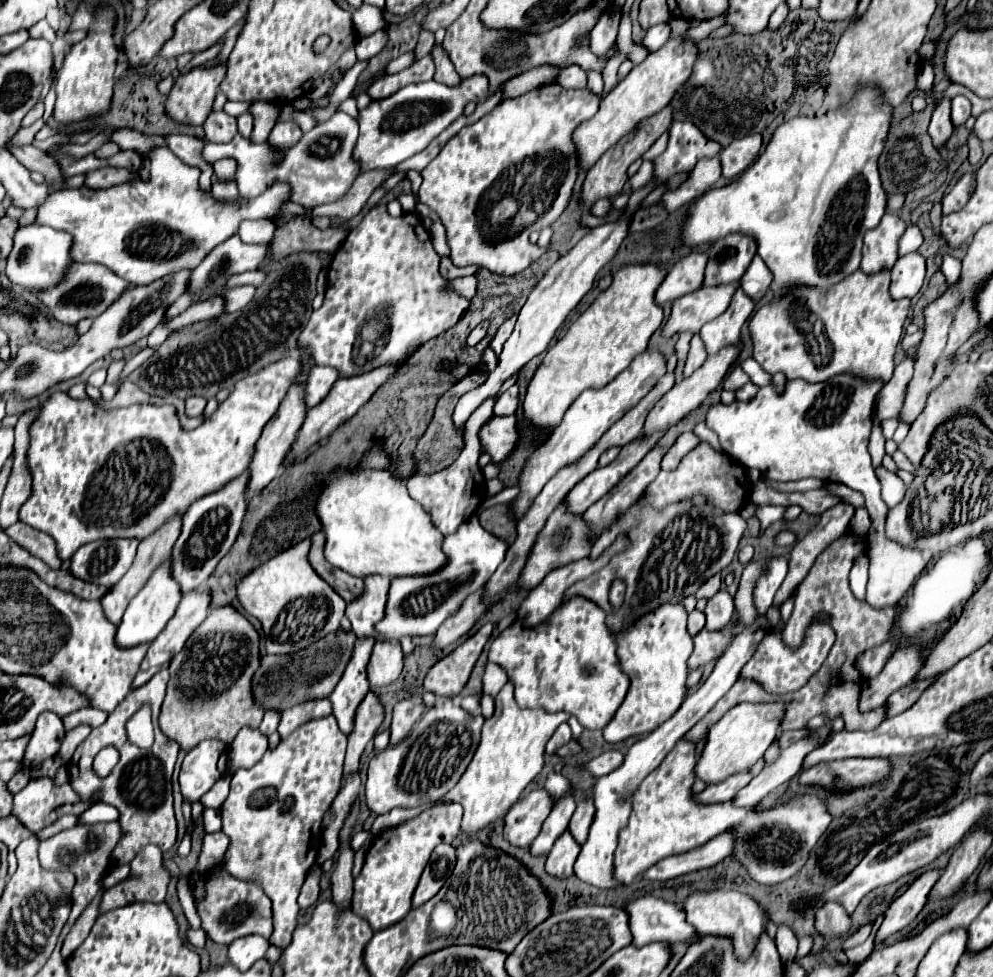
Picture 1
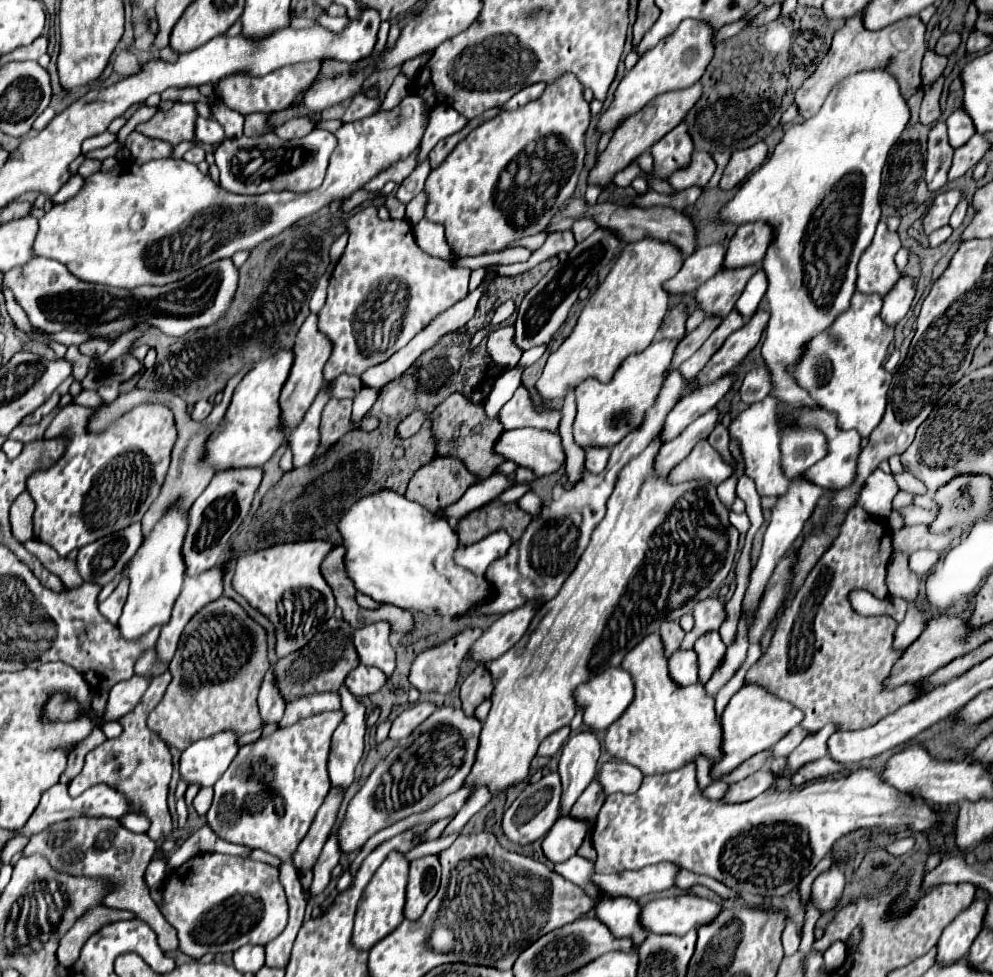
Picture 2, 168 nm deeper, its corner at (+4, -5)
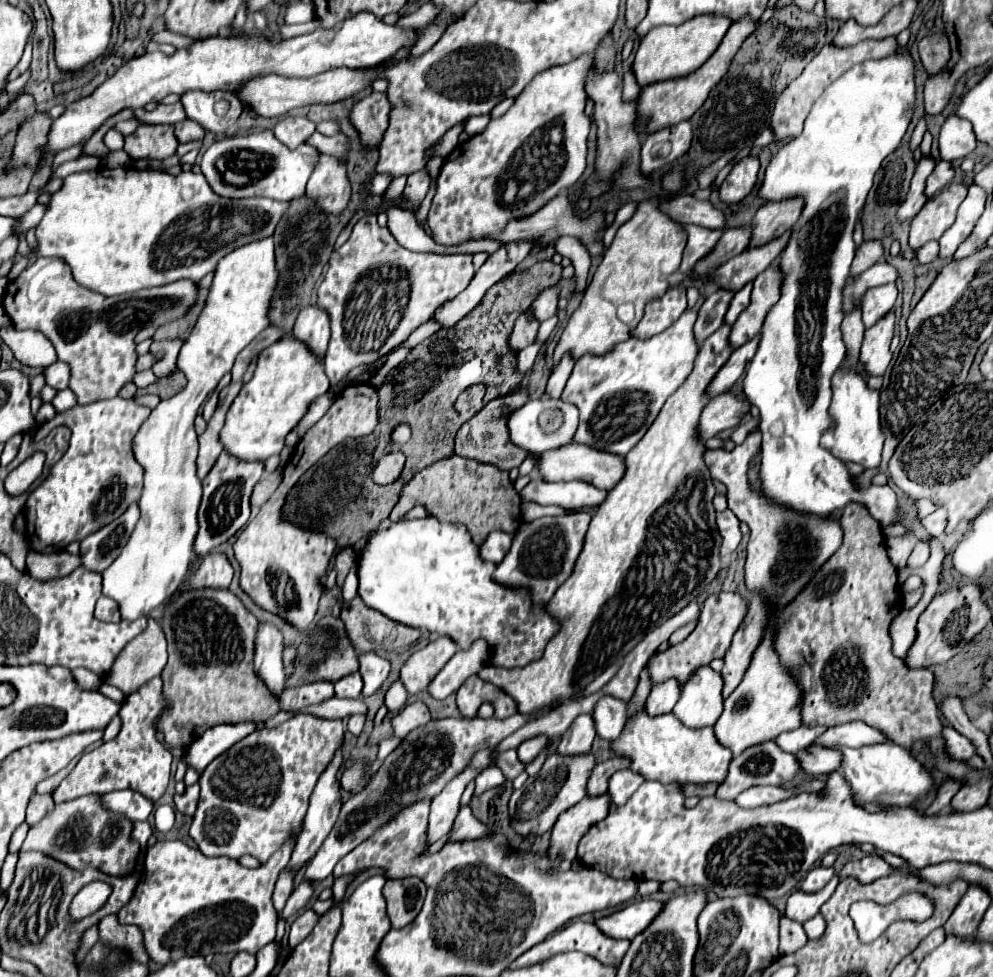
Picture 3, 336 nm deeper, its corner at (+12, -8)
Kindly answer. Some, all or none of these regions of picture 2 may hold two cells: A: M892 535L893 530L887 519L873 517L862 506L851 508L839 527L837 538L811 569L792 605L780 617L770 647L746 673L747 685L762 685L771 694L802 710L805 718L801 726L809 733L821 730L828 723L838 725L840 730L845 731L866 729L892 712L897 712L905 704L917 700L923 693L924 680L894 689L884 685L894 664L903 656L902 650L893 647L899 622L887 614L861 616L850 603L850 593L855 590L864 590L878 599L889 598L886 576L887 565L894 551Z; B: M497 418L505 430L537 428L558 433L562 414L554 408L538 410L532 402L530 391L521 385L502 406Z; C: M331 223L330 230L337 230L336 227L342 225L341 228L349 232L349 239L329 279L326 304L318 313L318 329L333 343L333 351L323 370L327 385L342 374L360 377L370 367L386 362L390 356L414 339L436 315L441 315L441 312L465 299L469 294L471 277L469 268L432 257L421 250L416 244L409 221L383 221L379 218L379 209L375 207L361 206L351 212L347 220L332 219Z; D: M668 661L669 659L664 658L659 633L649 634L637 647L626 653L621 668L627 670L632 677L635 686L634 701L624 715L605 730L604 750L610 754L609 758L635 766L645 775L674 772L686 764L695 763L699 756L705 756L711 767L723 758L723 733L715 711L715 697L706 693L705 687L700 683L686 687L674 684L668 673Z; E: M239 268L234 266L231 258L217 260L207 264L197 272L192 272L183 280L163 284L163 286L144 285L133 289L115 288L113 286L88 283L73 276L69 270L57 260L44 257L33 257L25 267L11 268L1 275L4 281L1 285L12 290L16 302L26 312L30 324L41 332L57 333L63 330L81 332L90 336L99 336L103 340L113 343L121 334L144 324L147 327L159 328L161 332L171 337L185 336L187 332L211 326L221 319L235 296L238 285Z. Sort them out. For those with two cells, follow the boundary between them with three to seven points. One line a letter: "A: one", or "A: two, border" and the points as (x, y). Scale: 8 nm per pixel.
A: one
B: one
C: one
D: one
E: one

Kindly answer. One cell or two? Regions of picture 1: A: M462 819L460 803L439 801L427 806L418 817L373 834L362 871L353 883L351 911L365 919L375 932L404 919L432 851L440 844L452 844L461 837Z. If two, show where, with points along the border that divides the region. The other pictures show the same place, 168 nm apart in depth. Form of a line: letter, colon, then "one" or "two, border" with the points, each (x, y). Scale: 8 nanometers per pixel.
A: one

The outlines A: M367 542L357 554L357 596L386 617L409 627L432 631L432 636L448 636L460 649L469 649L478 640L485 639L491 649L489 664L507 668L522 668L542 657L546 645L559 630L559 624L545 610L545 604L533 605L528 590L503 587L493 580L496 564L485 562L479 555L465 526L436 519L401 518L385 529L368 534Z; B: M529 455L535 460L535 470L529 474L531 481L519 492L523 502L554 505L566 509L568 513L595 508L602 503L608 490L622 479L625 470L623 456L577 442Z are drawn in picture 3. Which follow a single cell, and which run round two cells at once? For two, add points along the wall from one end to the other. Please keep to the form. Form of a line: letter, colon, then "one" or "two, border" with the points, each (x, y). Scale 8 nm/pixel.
A: one
B: two, border (534, 473), (551, 481), (581, 480), (606, 492)

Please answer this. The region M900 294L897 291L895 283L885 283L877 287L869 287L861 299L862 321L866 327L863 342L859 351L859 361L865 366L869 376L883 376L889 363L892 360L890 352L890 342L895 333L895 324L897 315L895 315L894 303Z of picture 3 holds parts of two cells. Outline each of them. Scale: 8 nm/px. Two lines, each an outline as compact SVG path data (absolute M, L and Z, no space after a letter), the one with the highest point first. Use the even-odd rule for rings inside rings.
M885 283L877 287L869 287L861 299L862 321L866 328L878 322L894 308L894 303L900 294L895 283Z
M895 310L888 311L886 315L866 328L863 342L859 351L859 361L865 366L869 376L883 376L892 360L890 342L895 333L897 315Z

